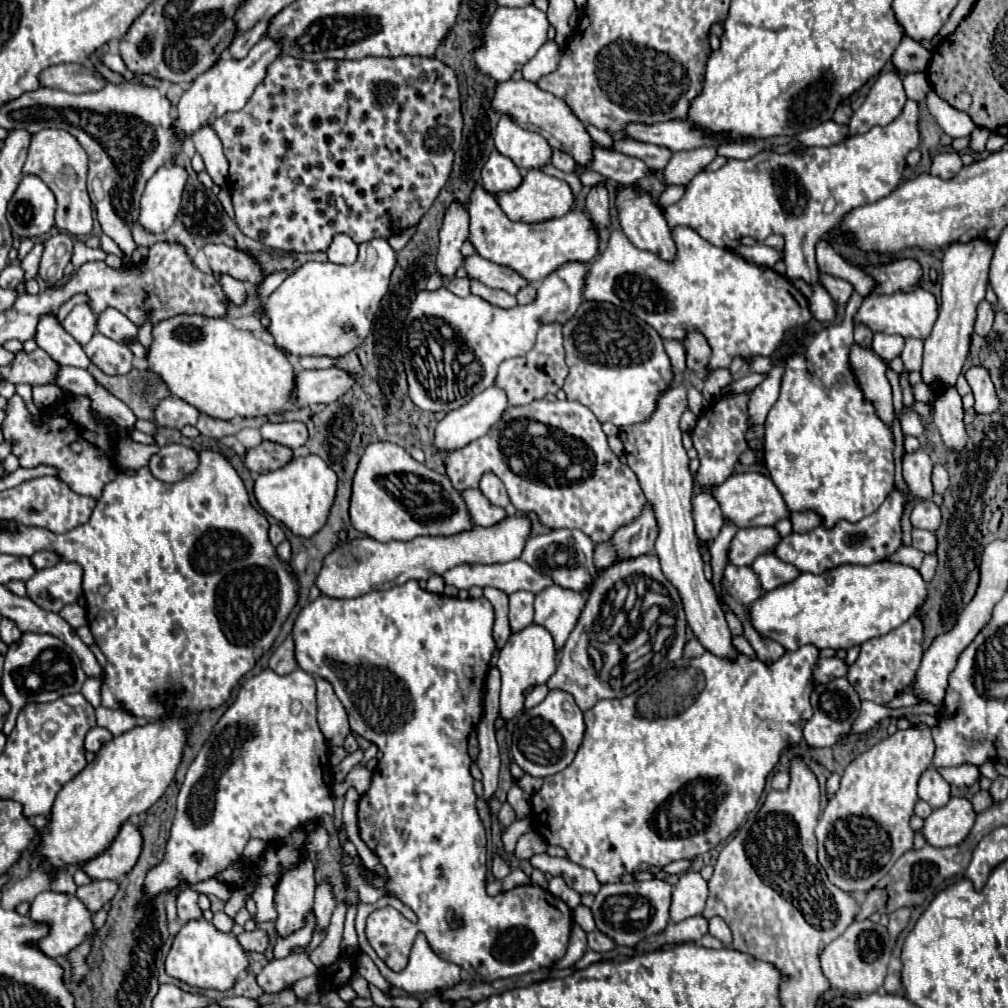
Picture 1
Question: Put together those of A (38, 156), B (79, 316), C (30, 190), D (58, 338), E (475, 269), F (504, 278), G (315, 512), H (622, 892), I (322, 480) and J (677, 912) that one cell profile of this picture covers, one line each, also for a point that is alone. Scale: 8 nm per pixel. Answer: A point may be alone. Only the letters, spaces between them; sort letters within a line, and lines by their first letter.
A
B
C
D
E F
G I
H
J

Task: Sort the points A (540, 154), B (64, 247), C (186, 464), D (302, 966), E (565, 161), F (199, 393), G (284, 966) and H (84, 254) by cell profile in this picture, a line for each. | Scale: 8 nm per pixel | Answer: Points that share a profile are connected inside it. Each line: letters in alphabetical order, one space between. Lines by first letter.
A
B
C
D G
E
F
H

